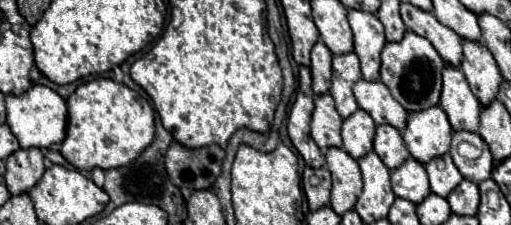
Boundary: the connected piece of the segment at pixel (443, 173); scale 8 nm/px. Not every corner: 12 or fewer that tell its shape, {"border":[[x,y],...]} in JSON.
{"border":[[443,154],[425,164],[431,192],[447,196],[461,172]]}

